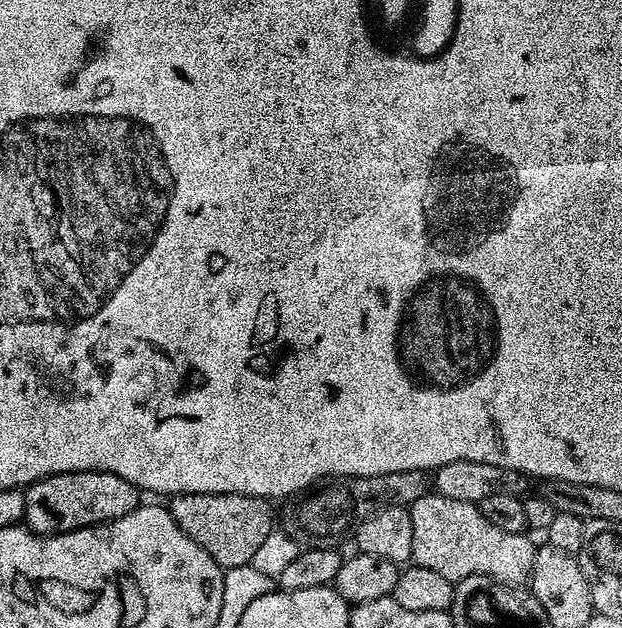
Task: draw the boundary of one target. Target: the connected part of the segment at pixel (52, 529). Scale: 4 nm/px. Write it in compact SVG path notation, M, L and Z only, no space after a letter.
M73 470L45 476L38 483L27 485L24 497L23 523L41 538L54 538L59 532L87 530L94 524L110 524L112 520L135 512L142 503L141 489L126 482L126 478L103 470Z

